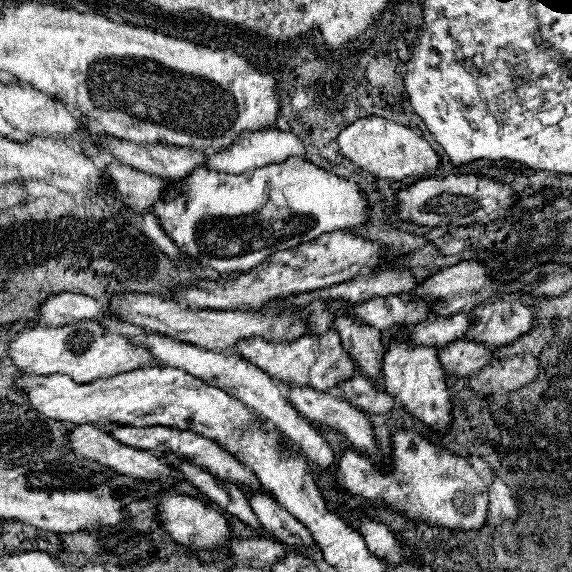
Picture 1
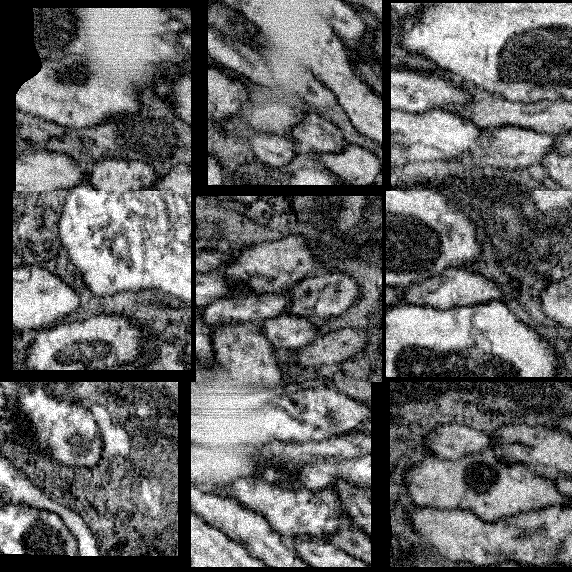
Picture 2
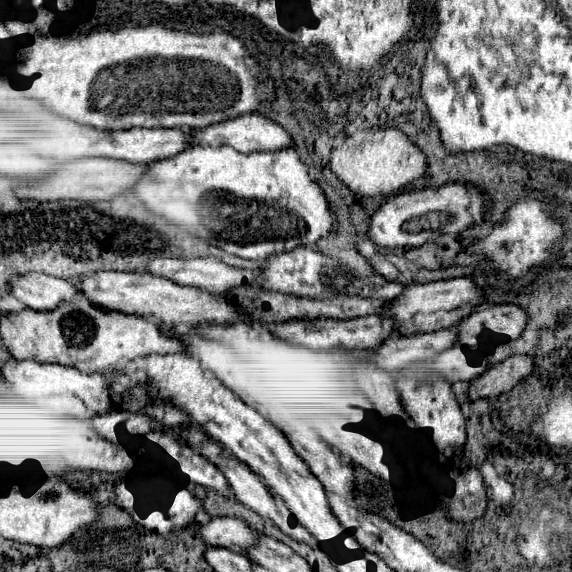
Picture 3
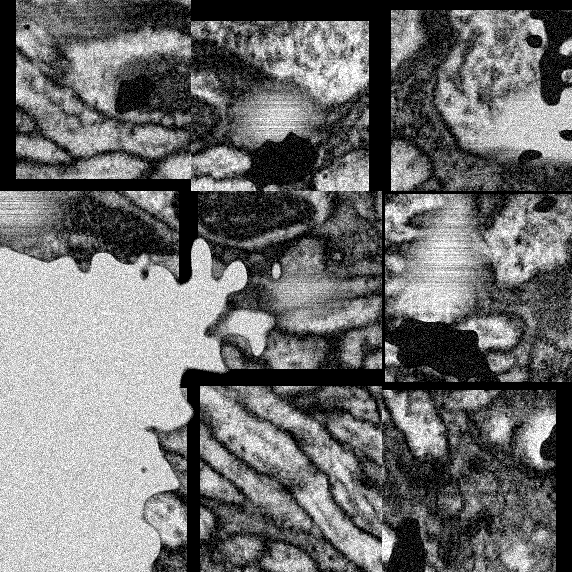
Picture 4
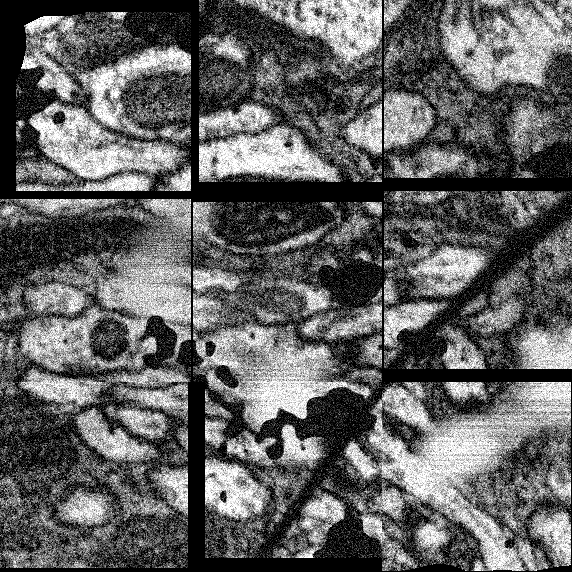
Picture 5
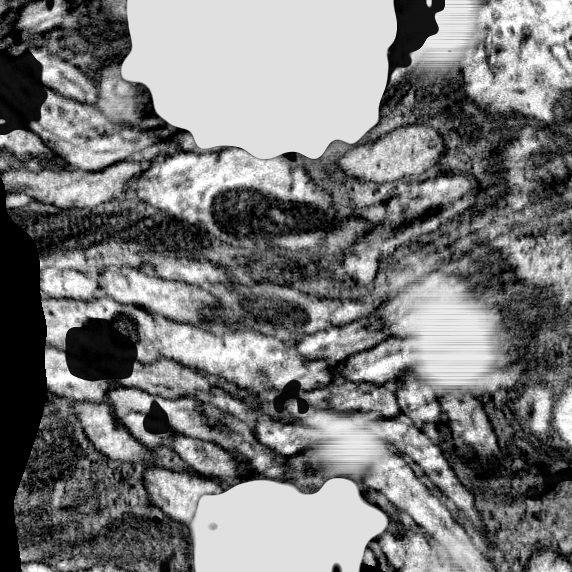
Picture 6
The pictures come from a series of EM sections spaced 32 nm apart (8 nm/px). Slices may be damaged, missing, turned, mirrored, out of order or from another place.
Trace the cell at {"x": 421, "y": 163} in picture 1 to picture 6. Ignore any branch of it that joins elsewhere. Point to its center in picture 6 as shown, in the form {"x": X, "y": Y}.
{"x": 406, "y": 153}

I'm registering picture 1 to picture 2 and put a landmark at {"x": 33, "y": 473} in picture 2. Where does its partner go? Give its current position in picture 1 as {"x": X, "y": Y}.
{"x": 416, "y": 535}

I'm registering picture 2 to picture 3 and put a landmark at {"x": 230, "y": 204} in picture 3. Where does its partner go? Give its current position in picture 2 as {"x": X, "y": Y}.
{"x": 425, "y": 358}

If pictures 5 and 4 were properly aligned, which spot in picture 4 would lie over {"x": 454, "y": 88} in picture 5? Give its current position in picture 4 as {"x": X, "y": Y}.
{"x": 448, "y": 143}

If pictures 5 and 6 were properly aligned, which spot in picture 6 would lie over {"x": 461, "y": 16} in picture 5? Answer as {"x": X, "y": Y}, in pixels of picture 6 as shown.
{"x": 478, "y": 55}

